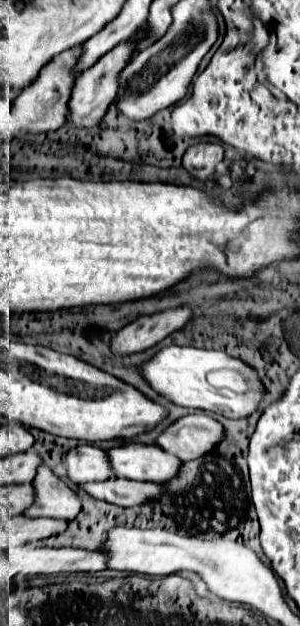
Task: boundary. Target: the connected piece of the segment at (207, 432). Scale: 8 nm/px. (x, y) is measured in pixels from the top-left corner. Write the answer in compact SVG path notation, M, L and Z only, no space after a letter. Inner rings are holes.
M192 413L170 423L158 437L156 445L178 459L198 459L212 451L224 437L224 429L206 413Z

